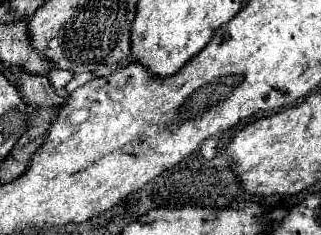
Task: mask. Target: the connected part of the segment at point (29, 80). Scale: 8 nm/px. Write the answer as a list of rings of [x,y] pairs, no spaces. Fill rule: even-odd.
[[[23,73],[21,81],[21,95],[31,101],[33,105],[41,107],[41,109],[49,109],[49,107],[61,107],[67,99],[59,97],[57,91],[53,89],[53,85],[47,81],[47,77],[39,77],[39,75],[29,75]]]

